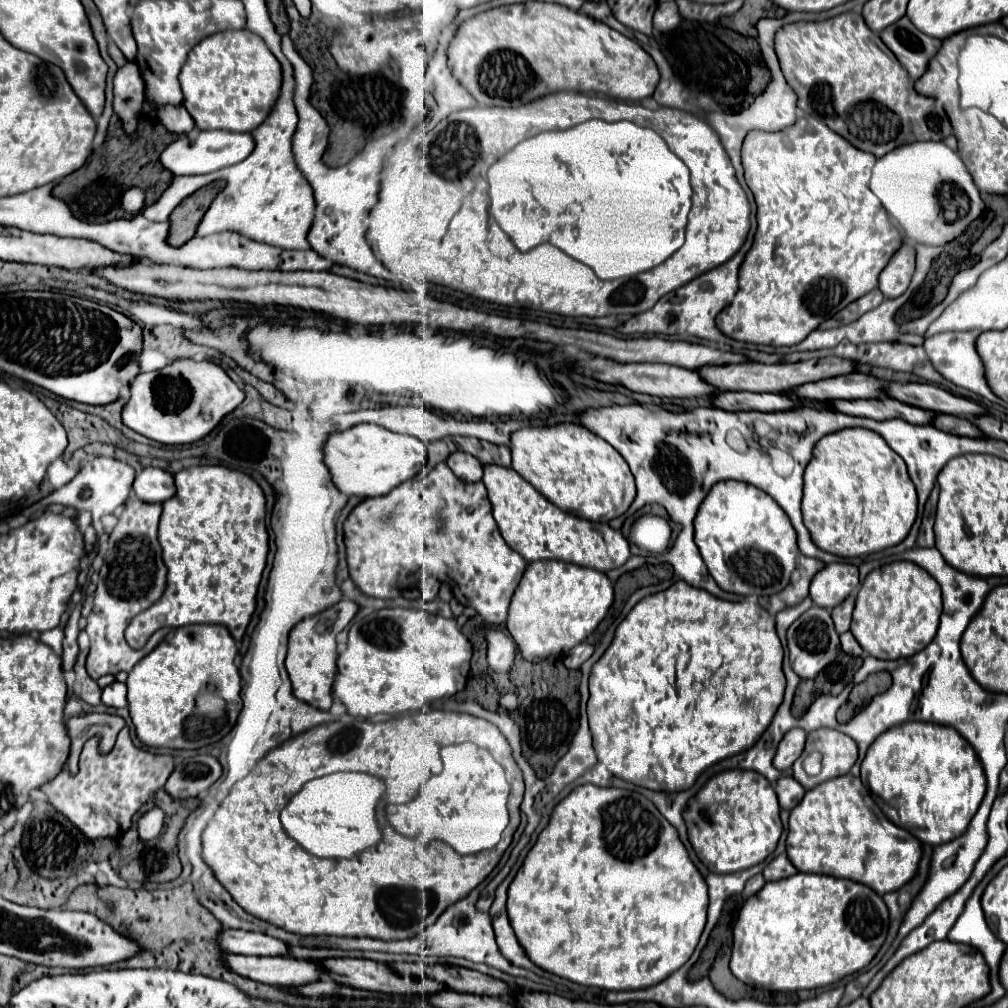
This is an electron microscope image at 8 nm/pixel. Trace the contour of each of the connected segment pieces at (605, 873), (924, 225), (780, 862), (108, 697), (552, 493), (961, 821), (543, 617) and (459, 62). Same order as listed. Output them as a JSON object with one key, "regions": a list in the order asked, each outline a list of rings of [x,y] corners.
{"regions":[[[[585,784],[577,786],[565,800],[561,800],[547,824],[547,828],[539,834],[537,844],[529,850],[521,870],[517,872],[515,880],[509,886],[509,898],[507,898],[507,912],[511,926],[517,934],[519,944],[523,946],[525,954],[529,956],[531,962],[535,962],[539,968],[557,974],[561,978],[567,978],[571,982],[583,984],[583,986],[597,986],[603,990],[641,990],[659,984],[665,980],[669,974],[679,970],[693,954],[701,932],[707,922],[707,906],[709,906],[709,896],[707,896],[707,884],[705,878],[691,862],[687,848],[679,840],[675,828],[663,820],[655,804],[641,796],[639,792],[629,792],[621,788],[601,788],[595,784]]],[[[915,142],[879,158],[869,188],[911,244],[943,246],[961,236],[985,208],[963,160],[943,142]]],[[[781,854],[781,856],[777,856],[775,860],[771,860],[771,862],[767,864],[767,868],[763,870],[763,876],[765,876],[767,882],[783,880],[783,878],[789,878],[789,876],[793,876],[793,874],[797,874],[797,868],[789,862],[787,854]]],[[[113,682],[109,684],[107,688],[103,688],[103,704],[107,706],[113,706],[113,708],[125,708],[127,706],[127,698],[125,698],[127,690],[125,690],[125,684],[123,682]]],[[[579,424],[521,428],[511,436],[513,470],[565,512],[593,522],[611,522],[635,500],[635,480],[627,462],[593,432]]],[[[903,722],[883,732],[883,736],[879,736],[879,740],[875,740],[875,744],[871,744],[867,750],[867,756],[861,764],[861,780],[893,824],[903,826],[923,844],[931,846],[951,842],[967,830],[987,788],[983,764],[973,746],[955,728],[931,722]]],[[[559,560],[531,562],[513,594],[513,600],[509,606],[507,630],[511,632],[525,660],[541,662],[551,654],[561,654],[571,650],[575,644],[581,644],[599,626],[599,622],[609,612],[611,604],[613,604],[613,584],[603,572],[569,564],[569,562],[559,562]]],[[[523,2],[499,6],[465,20],[449,50],[449,68],[453,76],[475,96],[481,106],[523,106],[553,92],[593,92],[619,100],[643,100],[653,96],[659,70],[653,58],[631,38],[589,18],[583,12],[549,2]]]]}

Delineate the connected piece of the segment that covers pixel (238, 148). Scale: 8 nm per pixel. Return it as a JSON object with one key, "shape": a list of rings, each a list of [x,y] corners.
{"shape":[[[193,128],[185,138],[171,142],[163,154],[161,164],[175,176],[193,176],[193,174],[209,174],[215,170],[221,170],[225,166],[237,164],[245,160],[255,148],[255,140],[251,134],[241,132],[229,132],[229,130],[199,130]]]}

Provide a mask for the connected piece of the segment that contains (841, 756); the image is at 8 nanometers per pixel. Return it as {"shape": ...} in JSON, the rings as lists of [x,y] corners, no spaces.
{"shape":[[[819,728],[815,732],[809,732],[805,752],[813,752],[813,750],[823,754],[823,770],[819,776],[805,774],[803,758],[799,758],[793,764],[793,774],[805,786],[805,790],[811,790],[825,780],[849,774],[851,766],[859,758],[859,750],[857,750],[855,740],[851,740],[847,734],[831,730],[831,728]]]}

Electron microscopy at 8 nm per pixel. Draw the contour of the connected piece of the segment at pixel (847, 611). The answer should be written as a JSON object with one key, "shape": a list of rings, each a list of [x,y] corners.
{"shape":[[[851,594],[845,602],[841,602],[839,606],[835,606],[835,608],[831,610],[831,616],[833,616],[835,628],[837,628],[839,634],[843,634],[843,632],[849,630],[851,614],[853,614],[853,606],[855,606],[855,594]]]}

